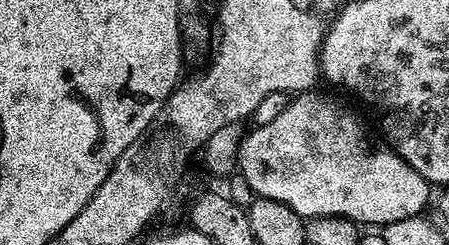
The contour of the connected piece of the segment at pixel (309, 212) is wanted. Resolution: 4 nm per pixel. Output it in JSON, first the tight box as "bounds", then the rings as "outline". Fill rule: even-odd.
{"bounds":[238,91,433,228],"outline":[[[306,91],[298,93],[293,99],[290,99],[288,106],[283,112],[280,112],[274,121],[255,126],[242,137],[240,148],[238,150],[238,169],[242,173],[248,186],[253,190],[253,194],[271,200],[279,200],[280,203],[287,204],[297,215],[308,220],[311,218],[326,218],[327,216],[335,216],[336,218],[350,219],[358,225],[375,224],[377,228],[384,228],[391,223],[397,223],[399,220],[405,220],[422,215],[425,206],[430,205],[433,191],[431,184],[425,177],[420,176],[419,172],[415,172],[406,161],[393,151],[382,148],[377,152],[370,152],[369,144],[365,138],[365,130],[358,118],[343,106],[339,106],[338,102],[323,95],[317,94],[318,91]]]}

